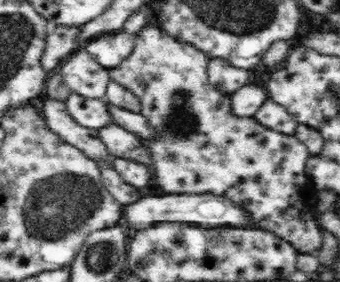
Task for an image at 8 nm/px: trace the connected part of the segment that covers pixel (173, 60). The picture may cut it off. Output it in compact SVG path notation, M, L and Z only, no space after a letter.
M155 26L138 31L134 34L134 41L131 57L109 69L109 77L139 98L140 113L158 134L149 148L155 159L153 171L159 187L163 187L167 194L199 194L202 192L197 187L205 185L205 193L240 205L261 230L277 234L293 244L300 254L318 251L323 245L322 230L314 217L319 191L309 185L305 163L312 155L307 146L293 134L277 133L260 125L254 117L239 117L233 113L230 96L219 92L209 81L207 65L210 59L193 45L175 40Z

